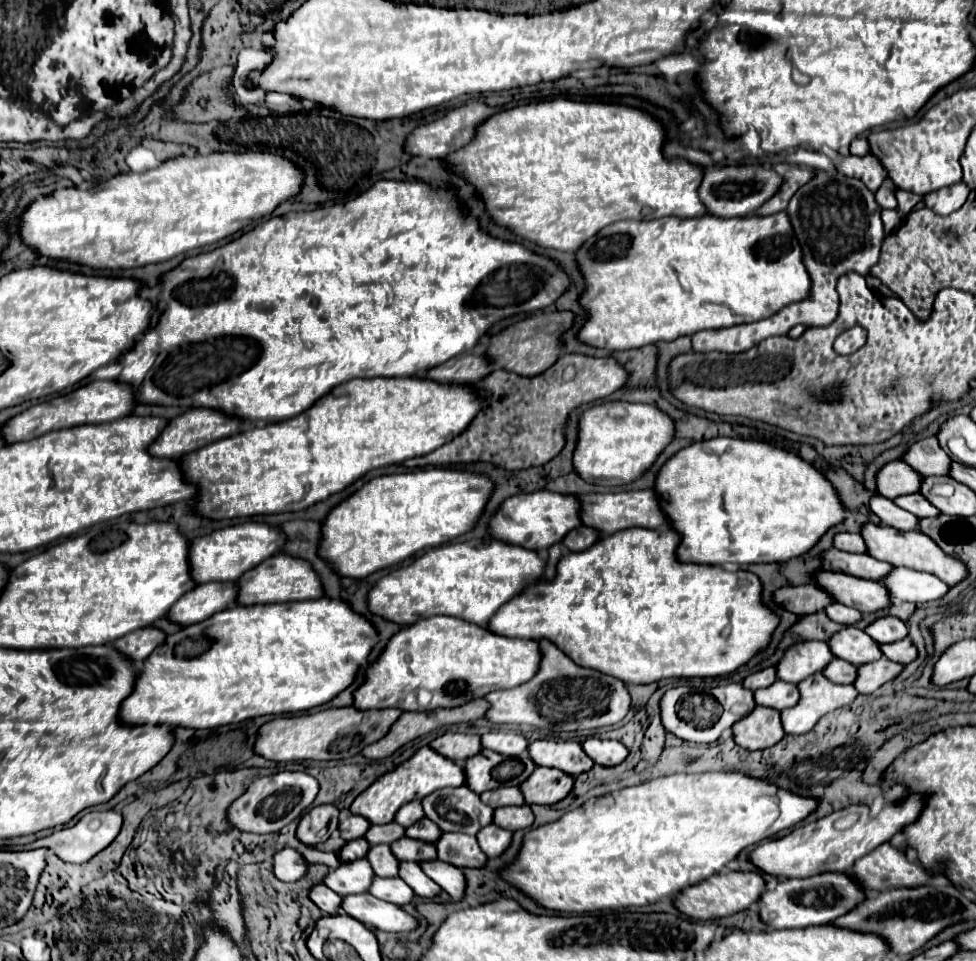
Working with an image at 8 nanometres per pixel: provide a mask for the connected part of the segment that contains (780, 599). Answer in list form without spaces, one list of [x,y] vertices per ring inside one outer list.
[[[803,584],[803,586],[785,586],[775,590],[773,602],[797,616],[805,616],[823,610],[833,600],[827,592],[823,592],[815,584]]]

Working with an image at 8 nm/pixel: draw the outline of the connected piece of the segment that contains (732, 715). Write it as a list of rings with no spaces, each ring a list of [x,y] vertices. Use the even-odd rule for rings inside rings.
[[[741,684],[711,688],[707,694],[693,692],[689,686],[675,686],[667,690],[659,702],[663,728],[681,740],[701,742],[701,744],[715,742],[725,728],[731,728],[739,718],[749,714],[753,708],[755,708],[753,692],[743,688]]]

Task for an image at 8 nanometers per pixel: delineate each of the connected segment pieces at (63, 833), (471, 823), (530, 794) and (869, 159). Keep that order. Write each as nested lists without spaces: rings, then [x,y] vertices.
[[[107,810],[107,812],[87,812],[75,826],[57,830],[57,832],[53,832],[53,834],[47,836],[47,838],[39,838],[39,840],[35,840],[33,844],[27,844],[25,848],[27,848],[27,850],[47,848],[47,850],[53,850],[53,852],[59,856],[59,860],[63,860],[63,862],[83,864],[83,862],[91,860],[97,852],[101,852],[103,848],[107,848],[107,846],[115,840],[115,836],[117,836],[119,830],[121,830],[121,822],[123,822],[121,814],[117,814],[117,812],[113,812],[113,810]]]
[[[467,786],[431,792],[423,798],[423,812],[443,832],[477,834],[493,822],[493,808],[483,804]]]
[[[535,768],[535,774],[531,774],[531,778],[527,778],[527,782],[523,782],[523,786],[519,786],[519,790],[523,790],[523,798],[527,804],[555,804],[559,800],[563,800],[569,790],[573,788],[573,778],[569,780],[571,784],[567,786],[567,782],[559,782],[565,776],[561,776],[563,772],[556,768]]]
[[[871,154],[859,158],[859,156],[845,156],[839,170],[847,176],[853,176],[853,178],[859,178],[863,180],[863,184],[869,188],[869,190],[877,190],[883,182],[883,178],[887,176],[885,168],[879,164],[879,160]]]

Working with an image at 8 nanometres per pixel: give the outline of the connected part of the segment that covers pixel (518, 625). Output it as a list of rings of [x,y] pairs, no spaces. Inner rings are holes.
[[[627,528],[627,530],[615,532],[607,538],[605,536],[599,538],[599,542],[595,542],[595,546],[589,546],[583,552],[567,552],[565,556],[559,558],[557,574],[555,574],[553,580],[541,578],[539,582],[535,582],[535,586],[527,586],[527,590],[523,594],[517,594],[511,602],[507,602],[507,606],[501,606],[495,612],[495,616],[491,616],[491,622],[487,624],[487,630],[493,630],[493,634],[499,634],[499,636],[525,638],[525,640],[547,638],[559,650],[563,650],[563,654],[567,654],[573,662],[577,662],[577,666],[599,670],[603,674],[615,676],[625,684],[651,684],[651,682],[659,682],[659,680],[667,678],[713,678],[723,676],[723,674],[731,674],[739,666],[747,664],[761,648],[767,646],[767,642],[771,638],[771,632],[779,624],[779,618],[769,608],[765,608],[761,604],[761,582],[755,574],[743,572],[743,570],[727,572],[727,570],[717,568],[717,566],[677,562],[675,560],[677,544],[679,544],[679,536],[669,528],[665,528],[665,530]]]

